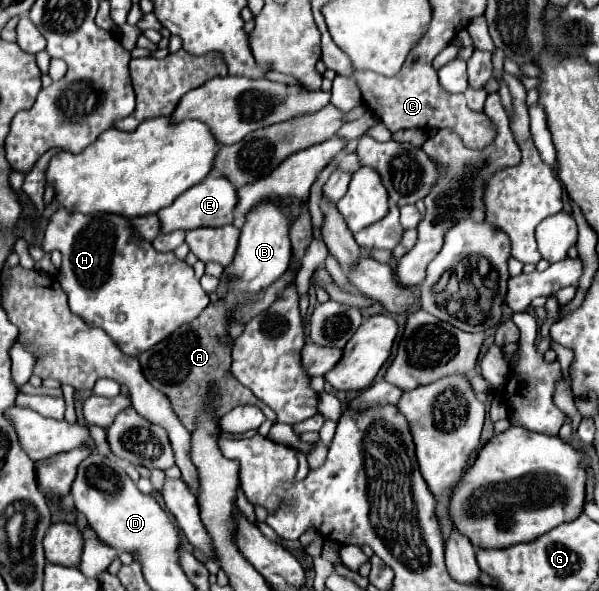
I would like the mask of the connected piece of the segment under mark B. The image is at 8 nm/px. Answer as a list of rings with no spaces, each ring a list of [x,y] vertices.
[[[274,202],[260,204],[256,210],[246,214],[246,224],[240,234],[238,252],[228,268],[224,268],[220,276],[220,284],[216,294],[220,300],[226,300],[228,294],[256,294],[268,288],[276,278],[280,278],[288,270],[290,262],[290,238],[288,238],[288,208],[276,208]]]

